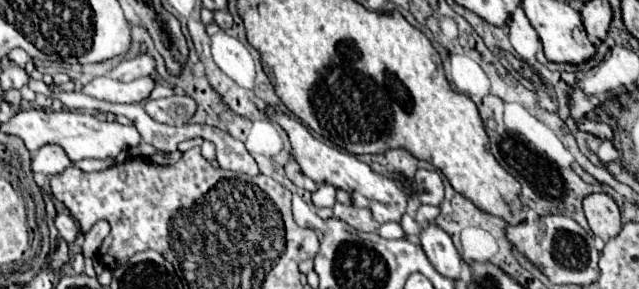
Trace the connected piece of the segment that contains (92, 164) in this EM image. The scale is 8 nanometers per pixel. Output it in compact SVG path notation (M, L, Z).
M84 159L84 161L78 161L78 163L72 163L72 167L78 167L78 169L86 171L86 173L92 173L92 171L108 169L112 163L114 163L112 159L104 159L104 161L100 161L100 159Z

